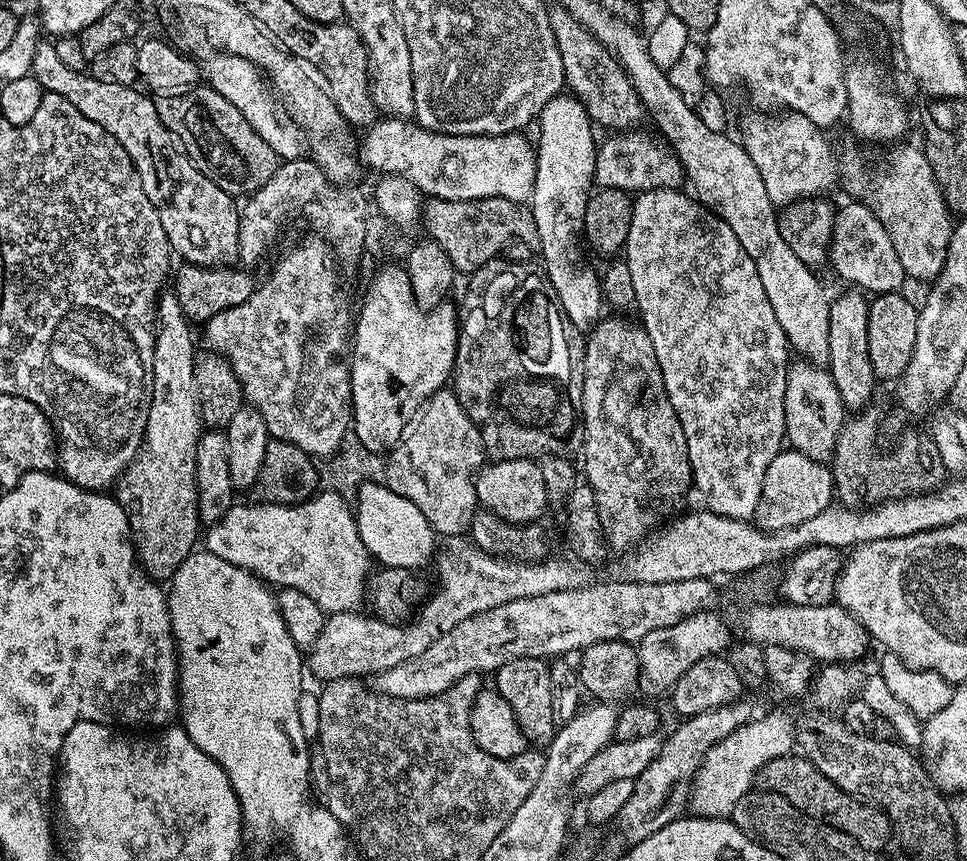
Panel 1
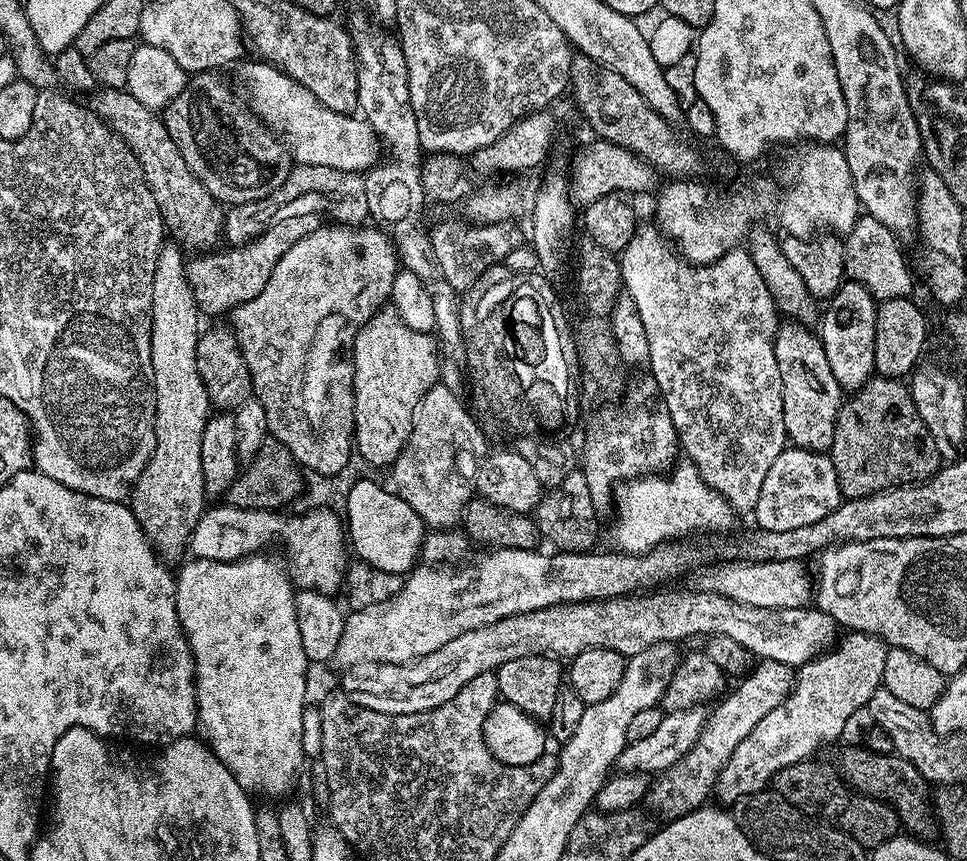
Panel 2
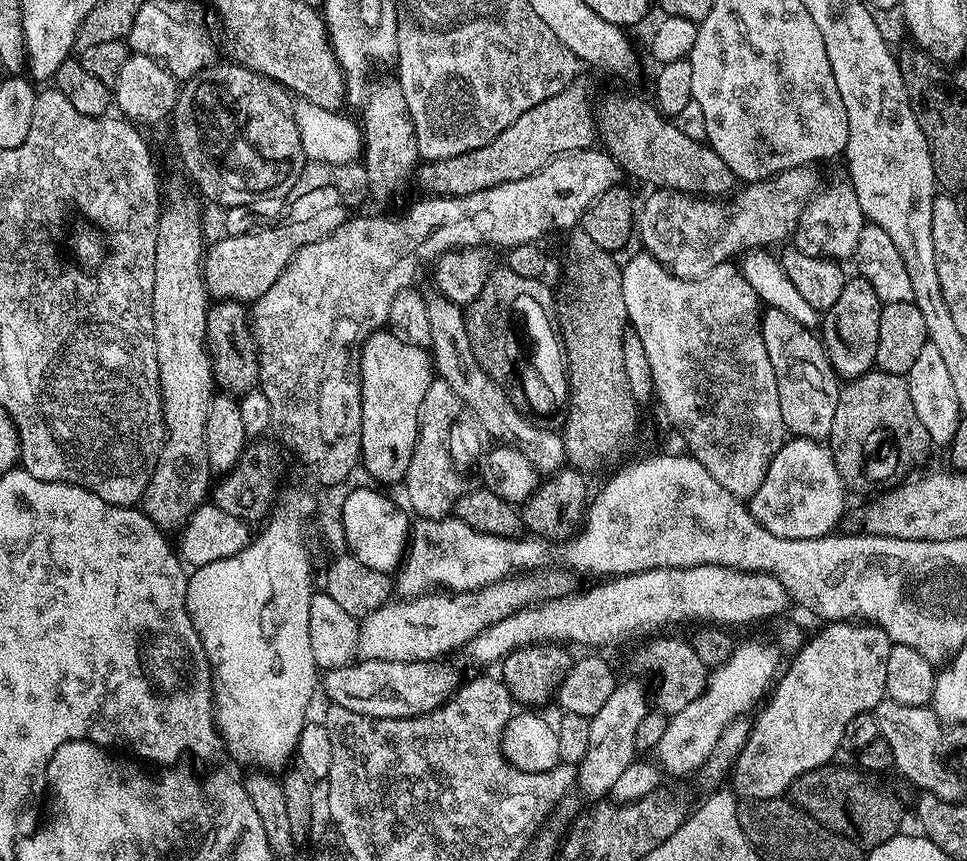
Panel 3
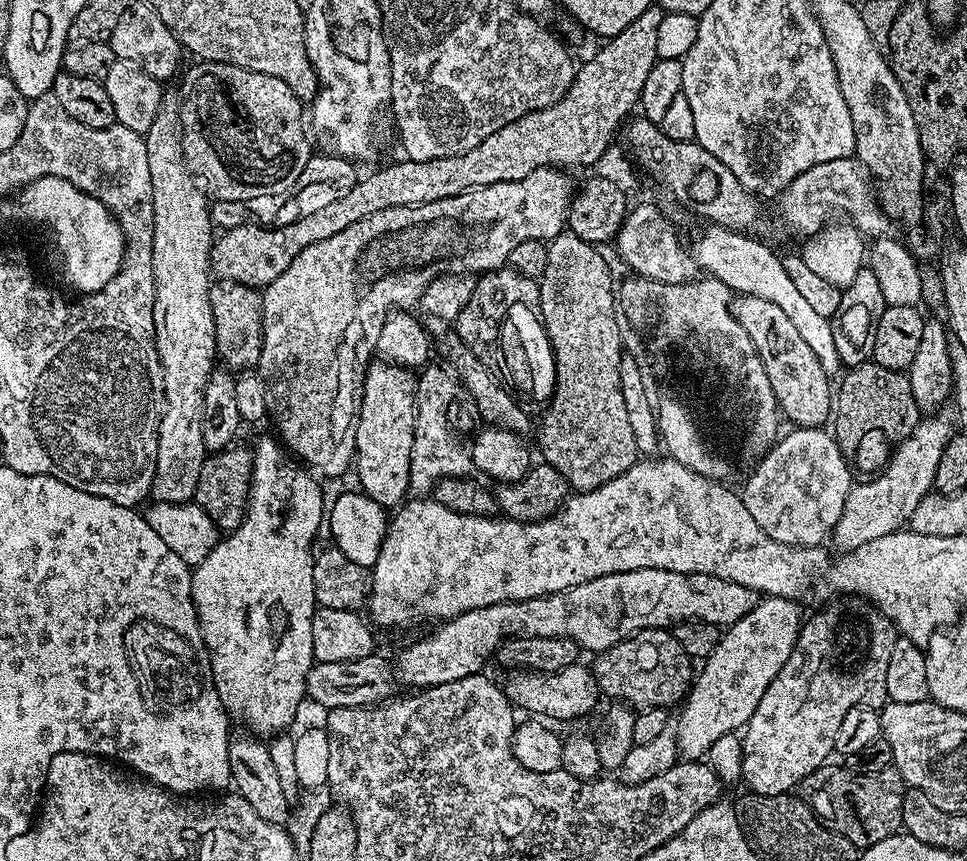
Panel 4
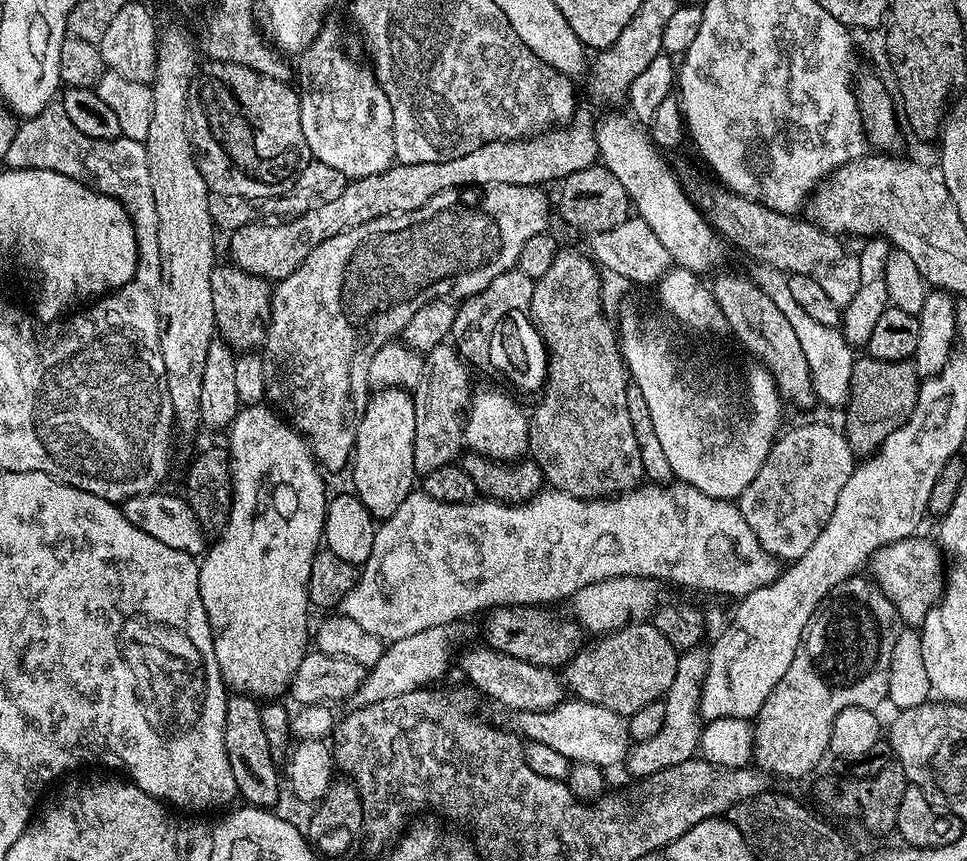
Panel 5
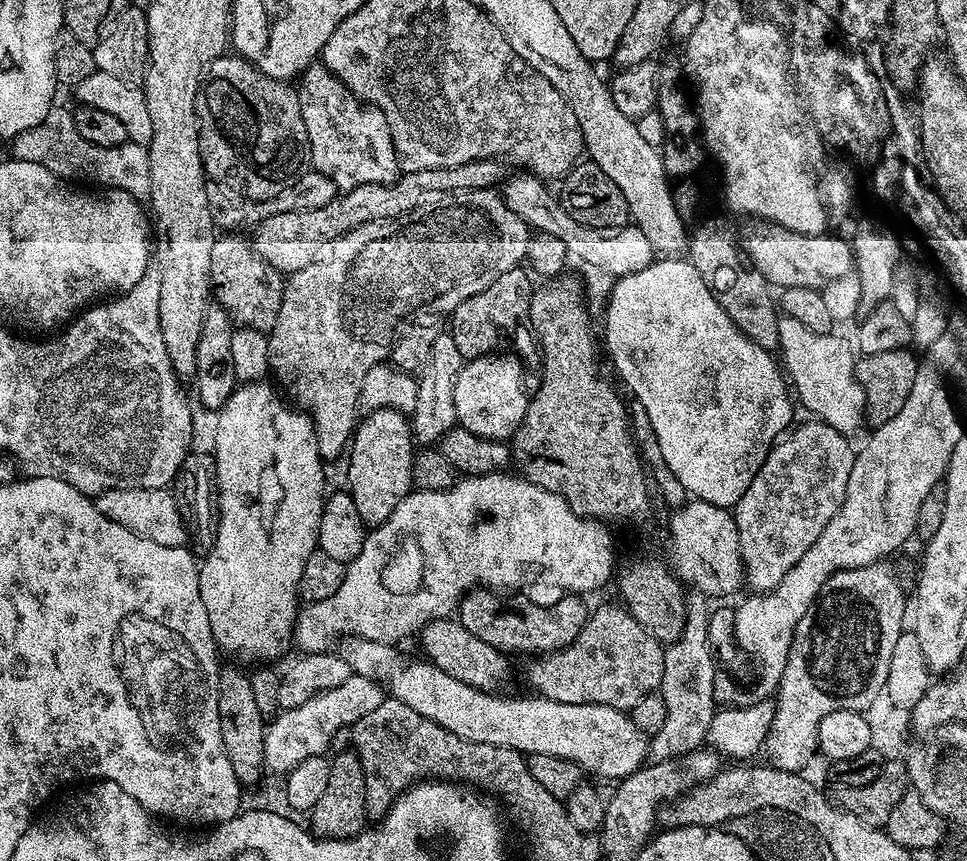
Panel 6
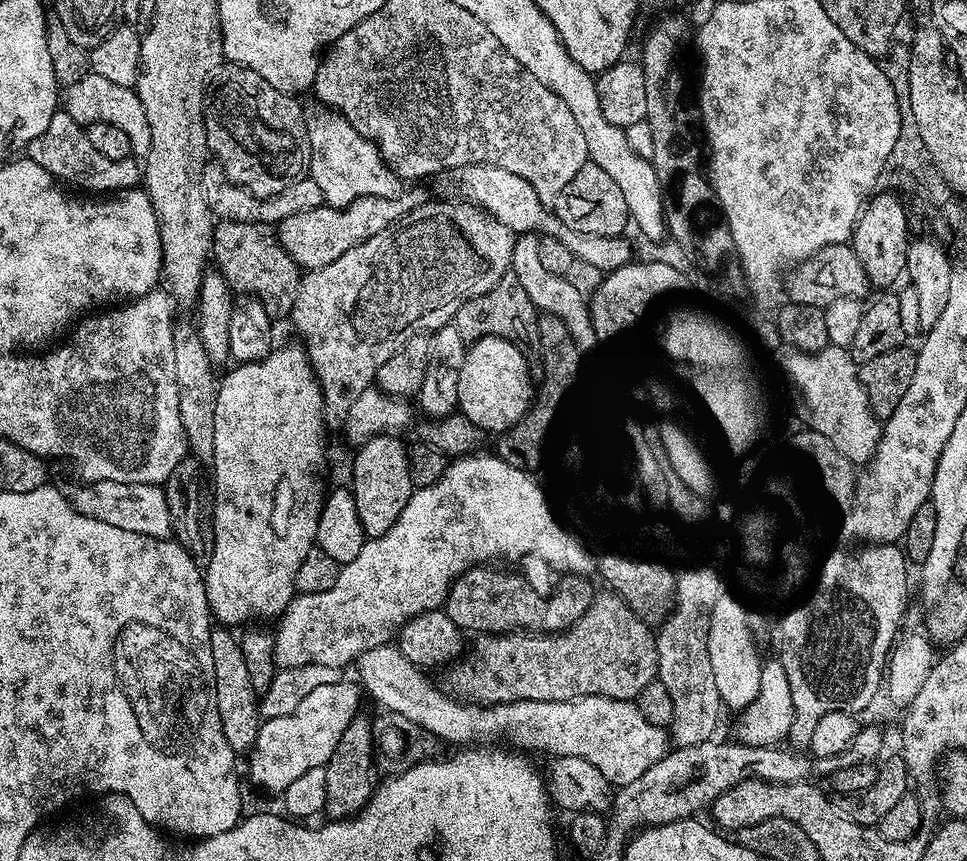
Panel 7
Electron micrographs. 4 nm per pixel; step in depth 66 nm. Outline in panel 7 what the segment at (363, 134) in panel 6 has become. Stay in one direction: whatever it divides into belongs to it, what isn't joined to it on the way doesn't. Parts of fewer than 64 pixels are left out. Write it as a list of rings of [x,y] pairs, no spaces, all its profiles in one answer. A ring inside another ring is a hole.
[[[327,106],[317,107],[317,112],[307,117],[308,141],[310,142],[310,158],[308,159],[308,172],[318,190],[323,203],[329,208],[344,208],[350,202],[358,198],[373,196],[374,198],[397,198],[402,191],[401,177],[388,169],[386,163],[380,157],[380,149],[374,141],[360,133],[347,118],[340,115],[339,111]]]

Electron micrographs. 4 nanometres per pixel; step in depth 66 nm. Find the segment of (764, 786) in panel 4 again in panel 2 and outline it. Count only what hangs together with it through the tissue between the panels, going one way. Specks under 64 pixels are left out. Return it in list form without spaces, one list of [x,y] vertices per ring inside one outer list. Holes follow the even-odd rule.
[[[849,631],[845,636],[845,640],[843,637],[823,654],[801,664],[788,697],[738,742],[716,779],[714,796],[721,805],[731,806],[750,794],[765,791],[786,766],[815,757],[820,743],[839,741],[846,718],[865,707],[874,690],[881,687],[888,653],[884,641],[868,632]]]

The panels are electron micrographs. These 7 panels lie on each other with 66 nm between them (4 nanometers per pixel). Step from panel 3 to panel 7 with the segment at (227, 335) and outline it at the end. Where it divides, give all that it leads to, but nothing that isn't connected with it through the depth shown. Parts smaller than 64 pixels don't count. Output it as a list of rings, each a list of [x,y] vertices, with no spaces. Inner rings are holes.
[[[220,220],[212,230],[211,259],[218,271],[226,278],[233,293],[243,294],[245,297],[262,302],[266,314],[270,314],[273,318],[287,317],[291,313],[294,298],[298,298],[302,269],[294,262],[294,258],[290,258],[290,254],[286,254],[277,233],[269,225],[254,221]]]

